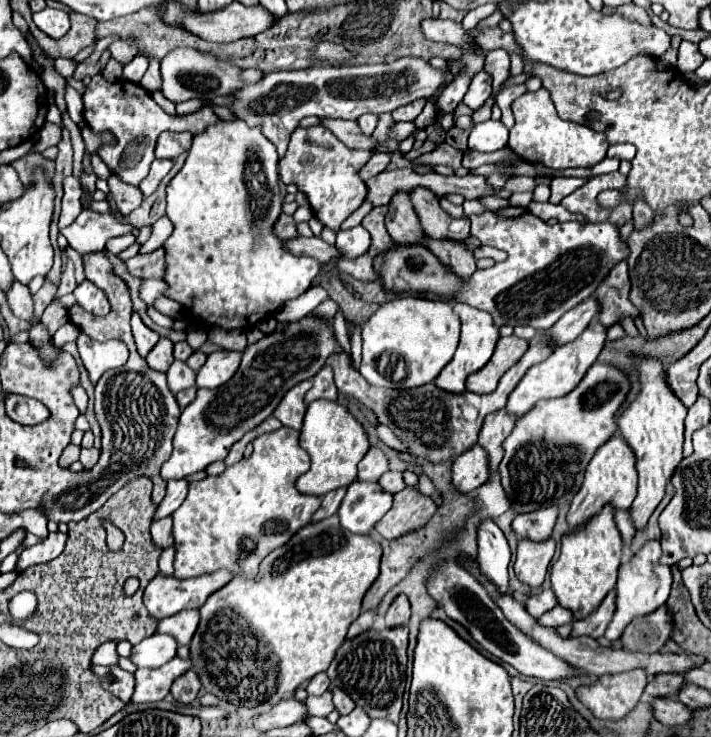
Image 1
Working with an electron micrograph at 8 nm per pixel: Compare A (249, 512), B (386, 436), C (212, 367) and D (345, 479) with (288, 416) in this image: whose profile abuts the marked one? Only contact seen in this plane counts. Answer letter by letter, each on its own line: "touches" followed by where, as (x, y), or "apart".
A: touches (291, 427)
B: apart
C: apart
D: touches (303, 417)

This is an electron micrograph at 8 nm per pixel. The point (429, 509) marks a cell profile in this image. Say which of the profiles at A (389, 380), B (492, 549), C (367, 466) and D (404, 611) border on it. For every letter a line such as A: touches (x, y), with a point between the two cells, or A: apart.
A: apart
B: apart
C: apart
D: apart

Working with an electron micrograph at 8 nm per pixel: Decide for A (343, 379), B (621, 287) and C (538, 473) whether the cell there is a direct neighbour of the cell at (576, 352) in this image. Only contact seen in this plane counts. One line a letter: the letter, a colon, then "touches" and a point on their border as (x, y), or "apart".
A: touches (524, 375)
B: touches (601, 323)
C: touches (558, 397)

